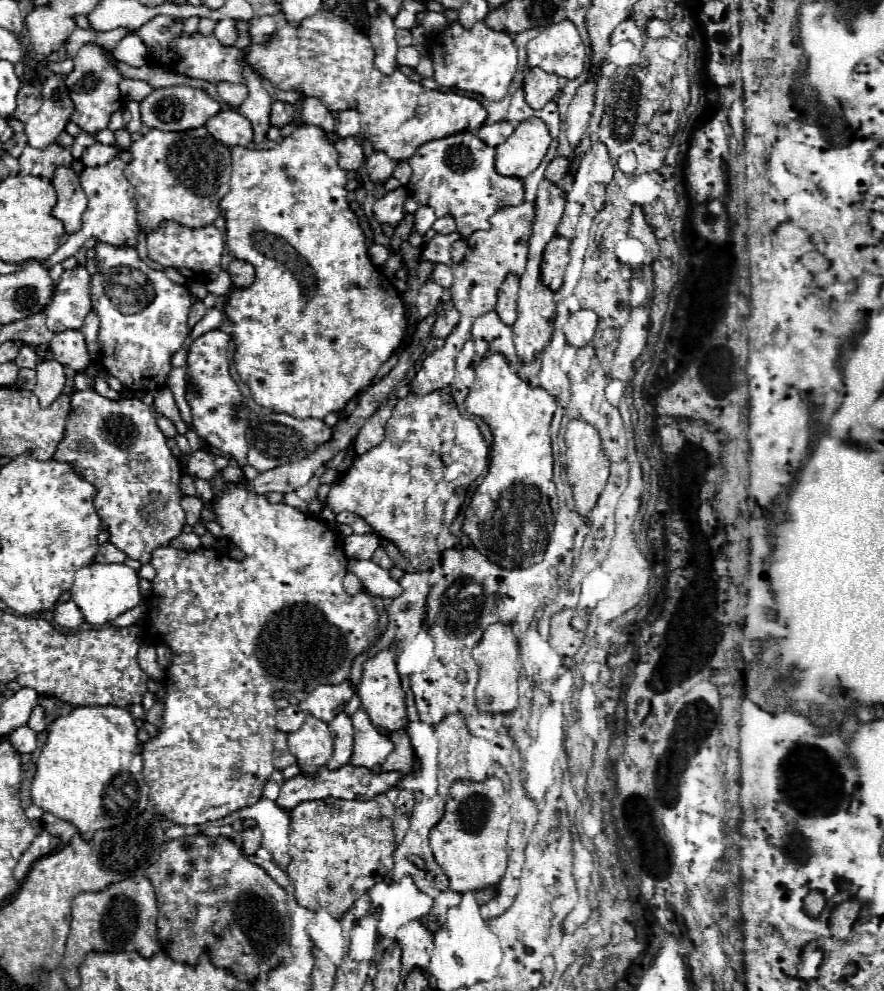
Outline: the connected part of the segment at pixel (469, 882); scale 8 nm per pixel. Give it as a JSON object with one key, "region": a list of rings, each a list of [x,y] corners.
{"region":[[[498,778],[484,782],[456,782],[446,798],[442,820],[430,830],[434,860],[448,876],[450,890],[474,892],[496,886],[506,872],[506,834],[510,826],[510,806],[504,798],[504,786]]]}

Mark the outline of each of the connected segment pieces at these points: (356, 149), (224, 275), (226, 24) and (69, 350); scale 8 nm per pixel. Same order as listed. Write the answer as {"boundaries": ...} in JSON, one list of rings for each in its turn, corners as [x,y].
{"boundaries":[[[[342,138],[336,142],[336,150],[340,154],[338,166],[344,170],[358,170],[364,164],[364,152],[362,146],[356,142],[356,138]]],[[[220,272],[216,280],[212,280],[210,284],[206,284],[208,292],[214,294],[214,296],[226,296],[230,290],[232,290],[232,280],[230,280],[230,274],[228,272]]],[[[220,20],[214,28],[214,36],[220,40],[220,44],[224,46],[232,46],[238,38],[236,32],[236,20]]],[[[64,330],[56,334],[50,342],[50,350],[54,354],[54,360],[58,360],[62,366],[72,368],[74,372],[84,372],[92,362],[80,330]]]]}

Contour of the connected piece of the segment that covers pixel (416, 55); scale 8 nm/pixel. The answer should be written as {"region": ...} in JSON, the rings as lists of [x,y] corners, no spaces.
{"region":[[[406,46],[406,48],[398,48],[398,64],[400,66],[408,66],[408,68],[416,68],[420,62],[420,52],[414,46]]]}

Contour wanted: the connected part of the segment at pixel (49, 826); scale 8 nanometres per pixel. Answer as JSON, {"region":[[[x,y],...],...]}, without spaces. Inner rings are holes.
{"region":[[[44,814],[42,816],[42,826],[44,826],[46,832],[50,832],[56,838],[60,838],[64,844],[68,844],[72,840],[72,836],[76,834],[76,828],[70,822],[60,820],[60,818],[52,816],[52,814]]]}

